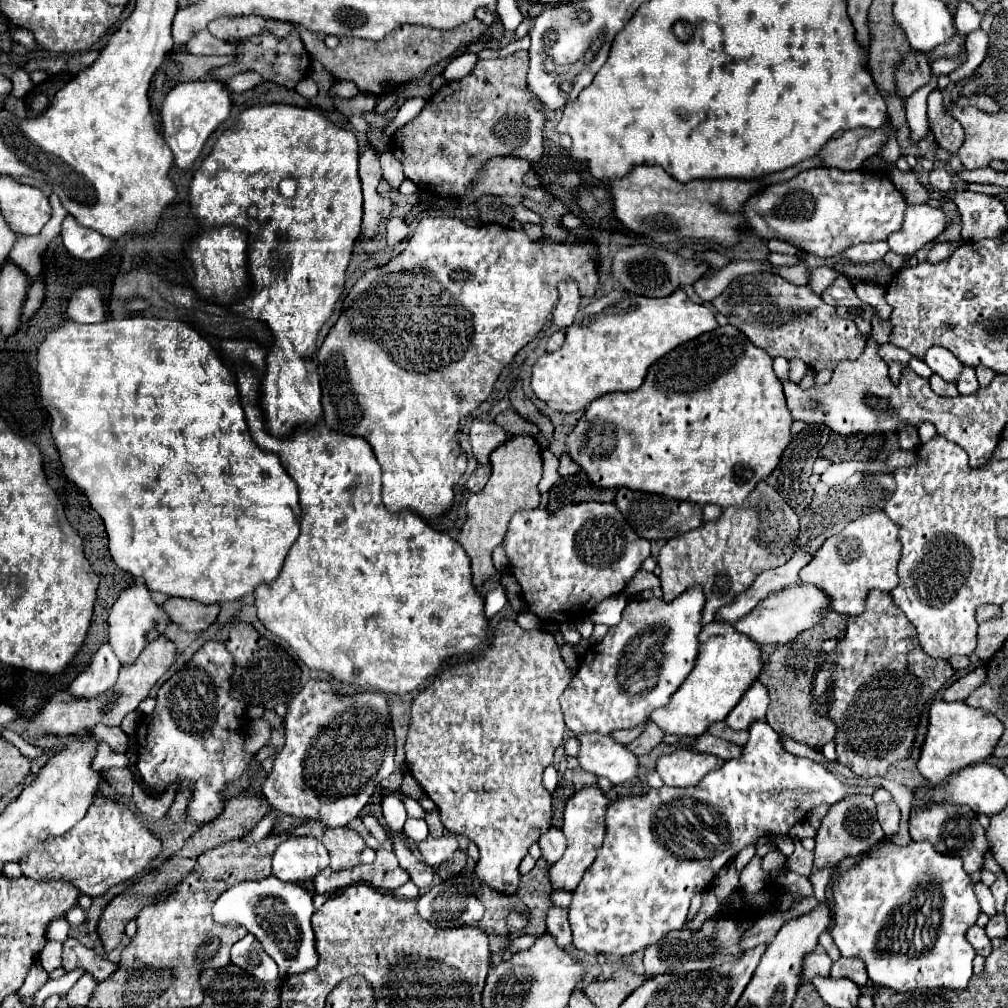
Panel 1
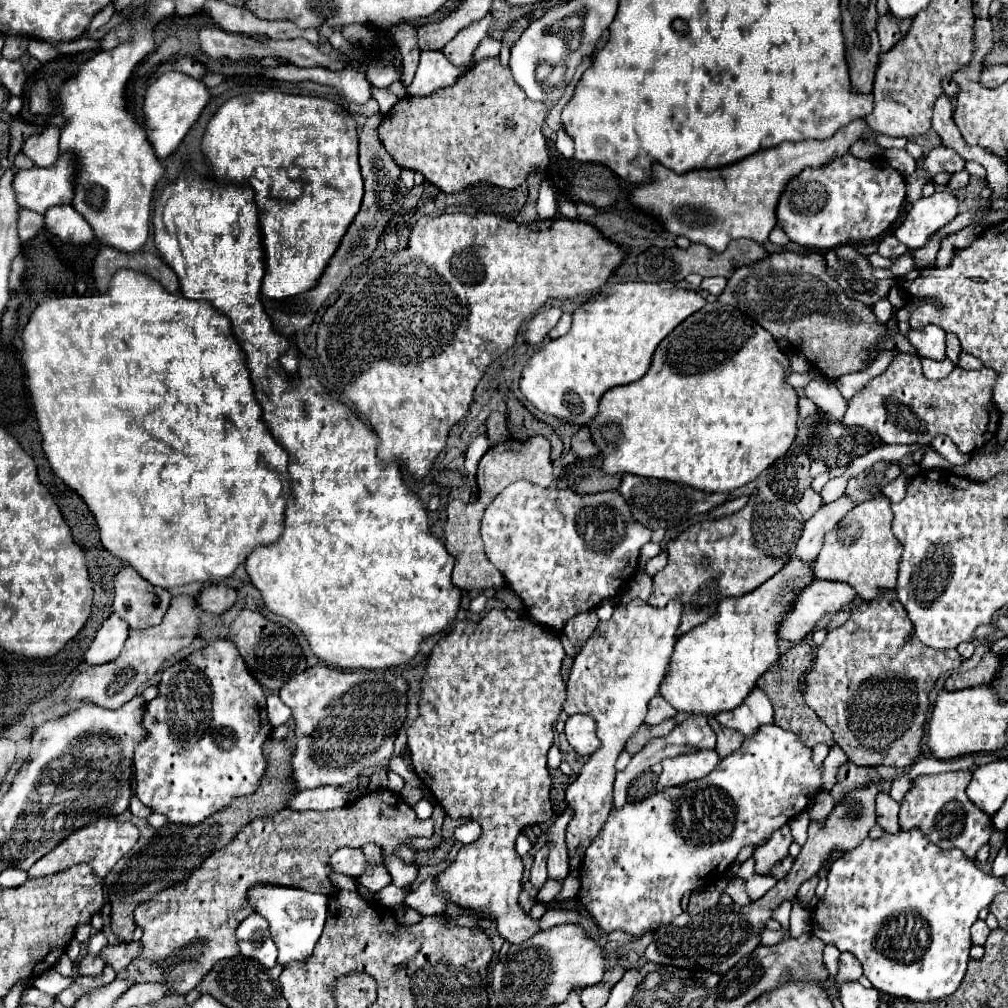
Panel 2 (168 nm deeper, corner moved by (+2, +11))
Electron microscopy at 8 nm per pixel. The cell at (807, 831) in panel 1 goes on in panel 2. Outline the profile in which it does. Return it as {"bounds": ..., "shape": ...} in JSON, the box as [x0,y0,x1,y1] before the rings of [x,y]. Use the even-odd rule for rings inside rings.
{"bounds":[752,826,792,874],"shape":[[[782,826],[782,830],[776,830],[772,834],[772,838],[766,844],[758,846],[752,854],[756,874],[770,874],[774,864],[778,864],[782,858],[788,856],[788,846],[790,844],[792,844],[790,828]]]}

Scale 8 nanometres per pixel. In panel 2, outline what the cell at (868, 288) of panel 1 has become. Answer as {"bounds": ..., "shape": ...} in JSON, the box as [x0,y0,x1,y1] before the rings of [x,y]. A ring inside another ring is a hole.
{"bounds":[844,354,998,454],"shape":[[[896,354],[884,374],[870,380],[850,402],[844,426],[862,426],[878,434],[884,444],[930,444],[938,434],[948,436],[962,454],[972,454],[998,432],[998,410],[992,404],[992,386],[996,372],[990,368],[962,370],[954,368],[948,378],[928,380],[922,374],[920,358],[912,354]]]}

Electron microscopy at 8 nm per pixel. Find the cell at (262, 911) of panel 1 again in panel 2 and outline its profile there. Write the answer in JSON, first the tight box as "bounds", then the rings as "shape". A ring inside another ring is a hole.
{"bounds":[250,886,328,966],"shape":[[[254,886],[250,892],[250,904],[256,908],[270,922],[272,938],[278,946],[278,962],[282,966],[294,960],[308,960],[326,922],[328,914],[328,896],[326,894],[312,894],[298,888],[282,888],[282,886]]]}

